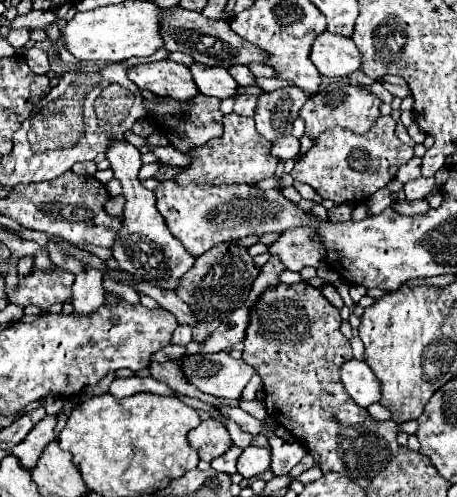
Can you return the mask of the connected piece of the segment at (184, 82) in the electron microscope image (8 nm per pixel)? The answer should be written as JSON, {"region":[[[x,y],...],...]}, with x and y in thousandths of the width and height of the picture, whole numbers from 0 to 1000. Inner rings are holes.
{"region":[[[350,121],[302,129],[280,141],[280,157],[306,181],[328,181],[341,193],[376,197],[385,205],[407,205],[433,193],[433,177],[416,157],[416,141],[389,125]]]}

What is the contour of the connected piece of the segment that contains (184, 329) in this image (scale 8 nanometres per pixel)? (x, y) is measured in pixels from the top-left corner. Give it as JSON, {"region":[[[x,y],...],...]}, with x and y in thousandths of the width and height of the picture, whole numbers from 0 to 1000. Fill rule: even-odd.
{"region":[[[394,652],[376,672],[376,692],[407,696],[416,684],[420,684],[420,672],[416,672],[416,656],[407,656],[407,652]]]}

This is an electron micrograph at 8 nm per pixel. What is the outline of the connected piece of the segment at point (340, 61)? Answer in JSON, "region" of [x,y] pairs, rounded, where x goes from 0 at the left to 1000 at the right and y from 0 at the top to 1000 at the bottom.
{"region":[[[705,64],[691,72],[678,105],[678,121],[705,153],[740,157],[761,153],[788,137],[788,105],[766,76]]]}

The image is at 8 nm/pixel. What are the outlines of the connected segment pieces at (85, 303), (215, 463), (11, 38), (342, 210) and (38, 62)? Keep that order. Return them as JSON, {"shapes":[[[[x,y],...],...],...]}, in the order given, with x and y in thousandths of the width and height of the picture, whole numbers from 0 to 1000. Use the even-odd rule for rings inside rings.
{"shapes":[[[[188,539],[179,551],[166,555],[158,571],[153,612],[162,616],[166,636],[193,636],[228,612],[223,551],[214,551],[214,543]]],[[[503,897],[486,918],[464,926],[464,942],[477,946],[477,950],[490,950],[490,954],[512,954],[525,913],[530,913],[525,897]]],[[[39,56],[39,60],[26,60],[26,64],[13,72],[13,80],[39,101],[39,97],[53,97],[53,89],[66,80],[66,68],[70,68],[66,56]]],[[[744,410],[718,427],[722,447],[757,447],[770,439],[770,410]]],[[[57,97],[57,101],[53,101],[53,121],[57,121],[57,129],[61,129],[79,149],[101,149],[101,145],[109,141],[105,113],[101,113],[96,101]]]]}

